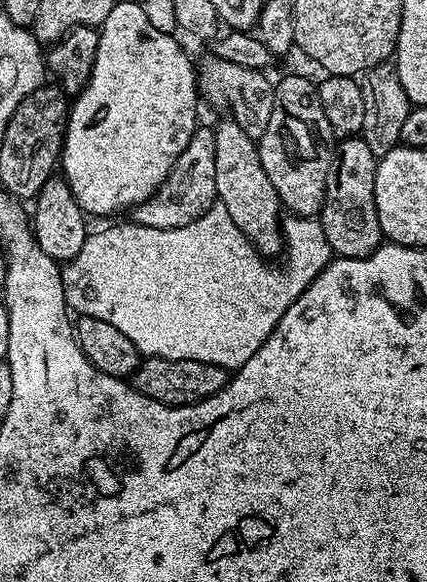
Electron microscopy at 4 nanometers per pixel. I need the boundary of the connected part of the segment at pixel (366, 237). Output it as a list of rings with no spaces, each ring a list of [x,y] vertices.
[[[362,136],[344,138],[336,145],[325,184],[323,209],[317,215],[325,232],[325,240],[329,240],[331,245],[332,255],[364,258],[384,241],[373,196],[376,172],[377,156],[369,149],[369,144],[365,144]]]

